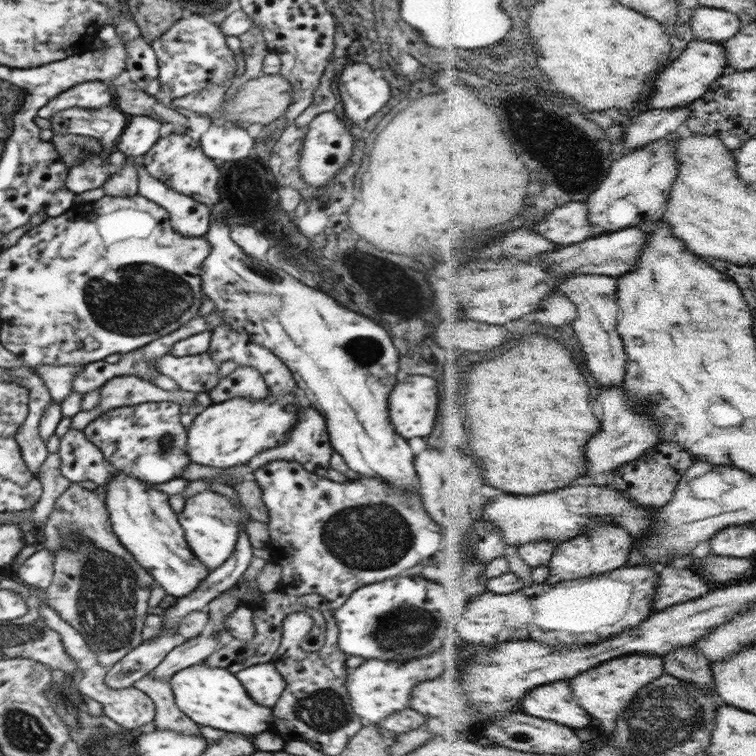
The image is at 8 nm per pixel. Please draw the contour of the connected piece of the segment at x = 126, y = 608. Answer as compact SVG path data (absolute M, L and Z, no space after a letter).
M70 483L69 488L56 500L54 510L52 510L48 521L38 525L38 536L40 542L44 544L44 550L52 552L55 557L53 581L43 592L45 603L57 612L62 621L68 622L68 625L72 626L84 636L88 646L90 646L90 649L92 649L92 652L96 655L98 663L110 668L112 665L116 664L116 662L122 660L130 650L142 643L142 631L145 626L148 610L150 609L148 607L148 598L150 596L151 588L156 584L155 580L143 566L136 563L132 554L129 554L128 550L125 550L124 546L121 546L118 536L112 531L109 522L109 513L107 512L103 496L96 494L94 491L90 492L90 490L82 488L78 483Z

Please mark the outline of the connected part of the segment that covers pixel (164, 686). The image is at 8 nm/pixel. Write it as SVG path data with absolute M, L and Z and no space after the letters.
M146 675L136 681L133 686L142 690L154 701L156 728L178 731L186 735L194 735L194 733L202 735L197 723L186 716L175 703L169 679L166 677L156 679L152 675Z

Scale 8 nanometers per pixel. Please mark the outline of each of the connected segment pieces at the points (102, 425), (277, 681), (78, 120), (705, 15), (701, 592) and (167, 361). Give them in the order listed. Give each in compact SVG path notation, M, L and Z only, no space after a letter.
M154 401L122 406L103 412L96 420L90 421L82 431L86 439L90 439L104 453L104 458L112 465L112 471L132 474L144 483L164 484L170 480L180 479L182 470L191 463L186 453L188 435L187 428L180 421L180 407L174 401Z
M260 663L239 670L236 677L246 687L248 695L262 706L273 707L282 696L286 681L272 663Z
M112 103L98 110L88 110L88 108L68 108L60 113L55 113L51 118L51 130L54 133L60 134L77 134L80 136L90 136L100 144L102 148L102 156L106 156L109 161L109 156L118 145L120 135L124 127L128 124L129 116L122 112L118 106L113 106Z
M702 6L694 18L694 31L700 40L726 43L732 41L744 26L741 17L723 8Z
M670 564L660 569L660 588L654 610L672 609L676 605L700 600L710 592L712 588L704 576L698 575L689 567Z
M208 351L200 354L175 357L169 352L156 358L154 368L178 383L184 391L210 392L218 386L222 376L219 366Z

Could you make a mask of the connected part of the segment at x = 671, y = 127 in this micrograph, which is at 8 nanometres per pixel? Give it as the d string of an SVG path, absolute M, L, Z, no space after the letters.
M692 104L686 107L652 109L637 114L625 128L626 147L630 150L644 148L662 138L670 138L692 116Z

